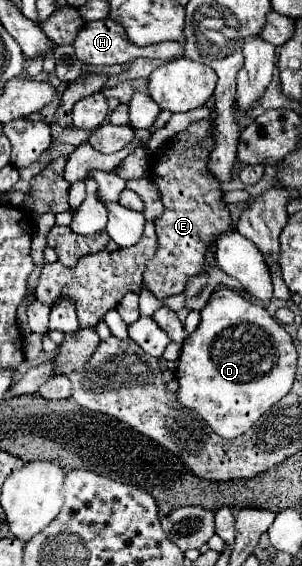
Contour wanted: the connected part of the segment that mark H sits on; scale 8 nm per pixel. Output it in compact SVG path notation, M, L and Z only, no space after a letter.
M99 19L99 21L85 23L85 27L77 35L73 47L75 47L77 59L83 61L83 63L87 63L87 65L115 65L115 63L121 65L121 63L129 63L129 61L133 61L137 57L149 57L149 59L169 61L169 59L175 59L175 57L183 55L183 45L179 45L177 42L167 41L145 47L135 45L125 35L125 29L121 29L119 23L113 21L113 19Z

